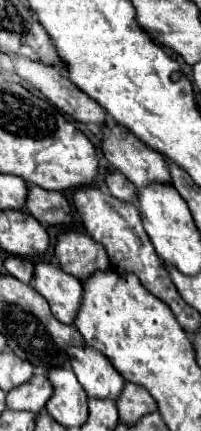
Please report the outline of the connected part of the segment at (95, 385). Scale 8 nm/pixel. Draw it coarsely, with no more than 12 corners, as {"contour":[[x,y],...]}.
{"contour":[[70,345],[66,355],[90,397],[116,399],[124,379],[100,351]]}

